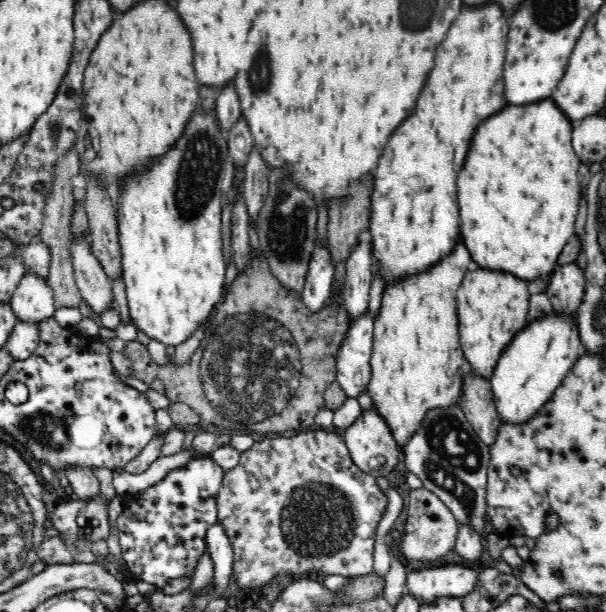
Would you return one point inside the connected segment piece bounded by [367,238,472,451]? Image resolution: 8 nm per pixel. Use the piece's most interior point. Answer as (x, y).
(417, 364)

